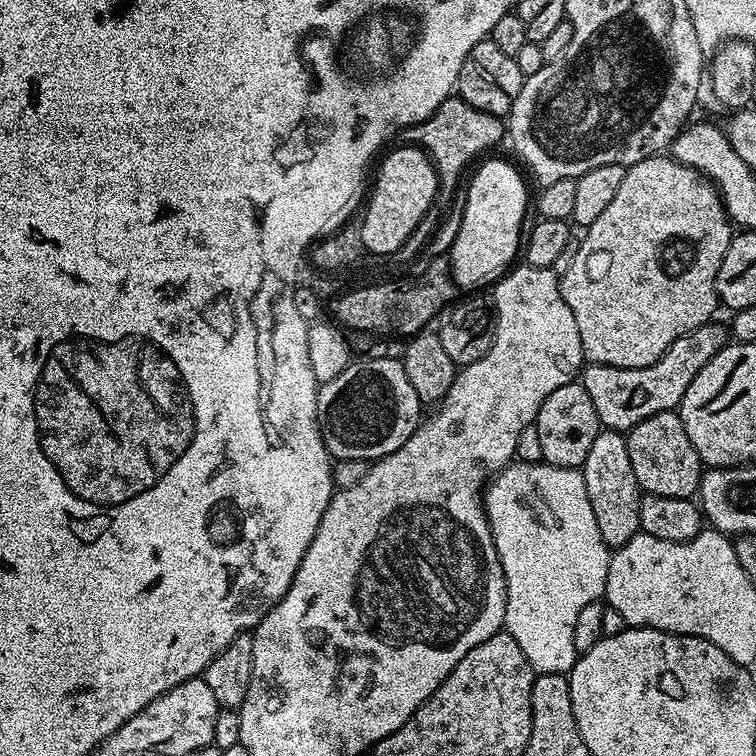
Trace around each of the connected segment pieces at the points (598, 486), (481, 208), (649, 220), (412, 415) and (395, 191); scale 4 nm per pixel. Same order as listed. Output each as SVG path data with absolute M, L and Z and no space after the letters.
M601 430L590 446L590 454L586 454L582 471L586 494L590 494L590 507L594 509L602 542L606 542L610 550L626 546L626 542L630 542L630 538L640 531L638 506L642 493L634 478L634 466L630 466L630 450L625 433Z
M487 160L468 184L464 213L452 240L452 280L460 290L484 290L487 284L488 287L495 285L509 271L511 260L522 248L519 230L523 212L530 203L530 192L528 196L528 188L514 165L504 160Z
M661 154L646 158L637 164L630 165L624 169L624 177L618 185L618 190L614 193L614 199L610 201L610 206L606 206L606 210L602 210L602 214L598 218L594 218L592 224L587 225L584 237L575 245L574 251L571 253L570 259L563 265L564 272L560 276L560 289L562 290L562 298L566 302L566 306L570 306L570 314L574 314L574 322L578 322L578 338L582 338L582 350L584 351L584 359L588 364L605 364L606 366L618 366L619 368L641 368L642 366L650 366L654 362L658 362L658 358L662 358L662 354L666 354L666 350L670 350L670 346L674 342L678 342L678 338L682 338L682 334L690 334L690 330L698 330L698 326L709 323L713 319L712 316L718 309L718 297L716 294L716 275L718 274L718 266L722 266L722 258L726 254L726 250L730 246L734 235L734 225L728 218L727 212L724 210L724 204L719 200L719 193L700 172L693 171L692 168L679 164L677 160L672 159L671 155Z
M353 359L346 370L338 374L338 378L319 385L316 409L324 444L328 447L328 453L336 460L378 461L386 454L394 454L394 450L406 443L422 423L420 399L418 394L414 394L414 386L410 386L410 378L406 378L406 370L399 359Z
M416 146L403 147L394 149L381 162L364 220L359 221L364 247L376 256L396 254L422 222L426 210L433 207L438 196L436 170L428 153Z

